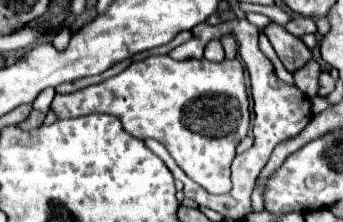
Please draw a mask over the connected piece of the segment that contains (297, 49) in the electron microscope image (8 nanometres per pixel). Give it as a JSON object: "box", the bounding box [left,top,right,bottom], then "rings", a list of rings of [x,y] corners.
{"box":[265,23,313,73],"rings":[[[271,23],[267,29],[265,29],[271,45],[275,47],[277,51],[277,57],[281,59],[281,63],[285,65],[285,69],[289,73],[295,73],[297,69],[305,67],[313,57],[311,57],[311,51],[305,47],[305,43],[297,37],[293,37],[285,27],[277,25],[277,23]]]}

